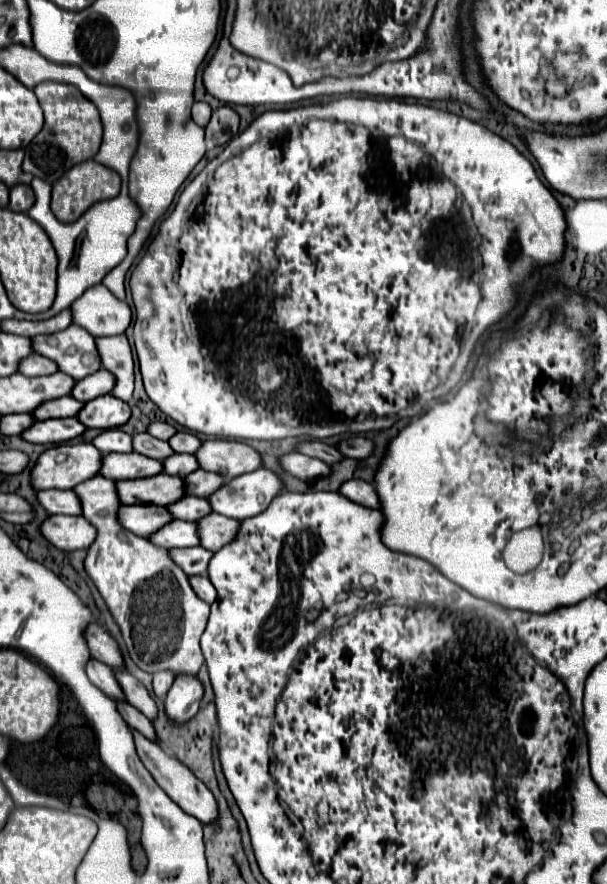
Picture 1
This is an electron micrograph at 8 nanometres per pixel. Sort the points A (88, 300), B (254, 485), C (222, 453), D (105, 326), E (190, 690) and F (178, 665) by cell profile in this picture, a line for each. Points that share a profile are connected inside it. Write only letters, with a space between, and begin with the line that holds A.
A D
B
C
E
F

